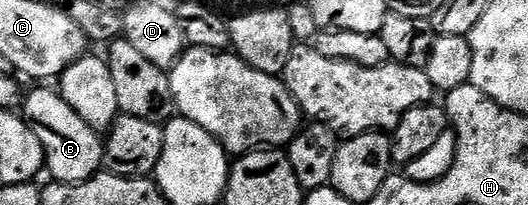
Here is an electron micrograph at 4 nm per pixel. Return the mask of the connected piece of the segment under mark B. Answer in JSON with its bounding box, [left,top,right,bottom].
[20,85,104,183]

